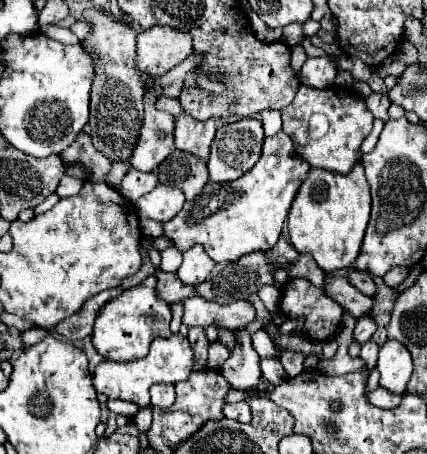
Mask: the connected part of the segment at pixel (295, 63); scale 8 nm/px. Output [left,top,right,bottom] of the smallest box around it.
[290,45,308,73]

